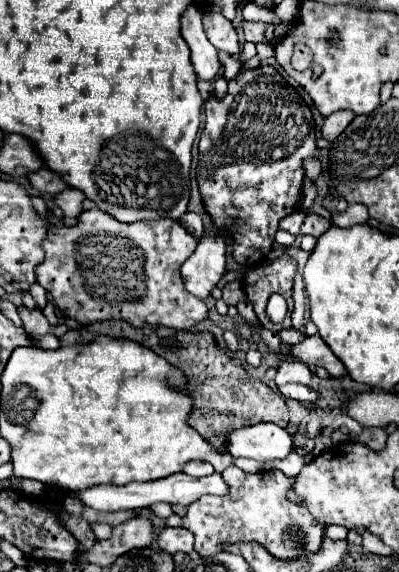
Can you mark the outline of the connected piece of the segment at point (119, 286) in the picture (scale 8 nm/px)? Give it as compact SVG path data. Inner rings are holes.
M94 208L78 216L74 228L68 226L50 226L46 238L42 240L44 260L36 266L36 282L52 296L56 308L64 318L74 318L82 326L86 322L102 322L122 318L132 326L156 324L168 326L174 330L190 330L198 322L208 318L208 308L202 300L194 300L186 292L180 268L190 258L190 252L196 250L196 240L192 234L176 220L158 220L158 222L134 222L122 224L110 214ZM140 250L144 254L144 292L134 294L140 288Z

